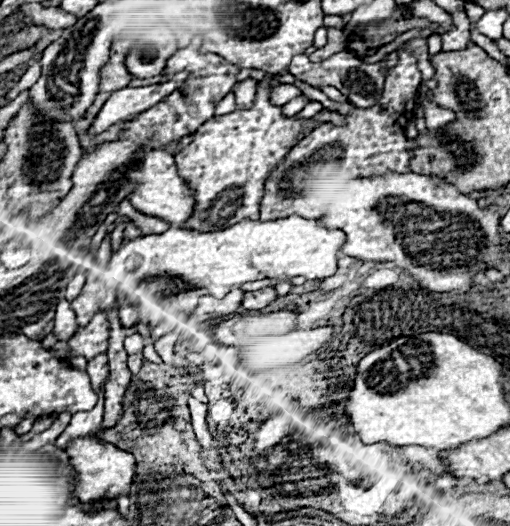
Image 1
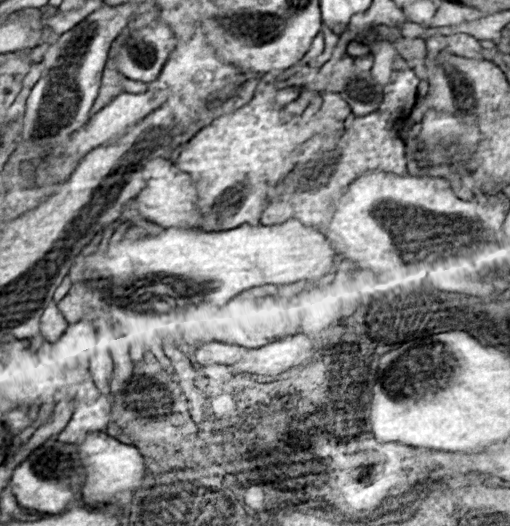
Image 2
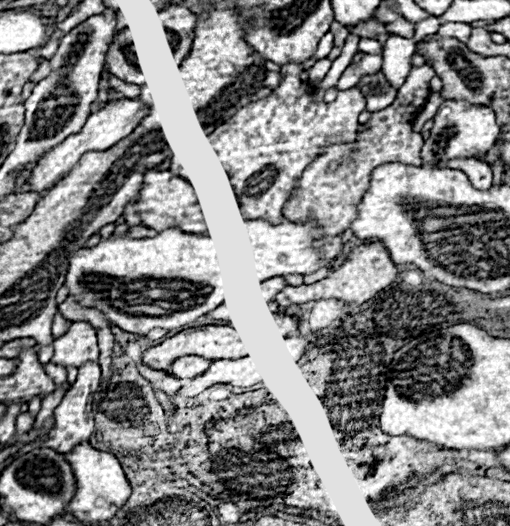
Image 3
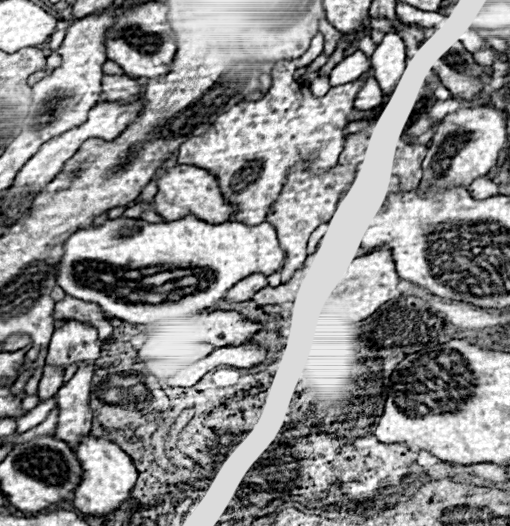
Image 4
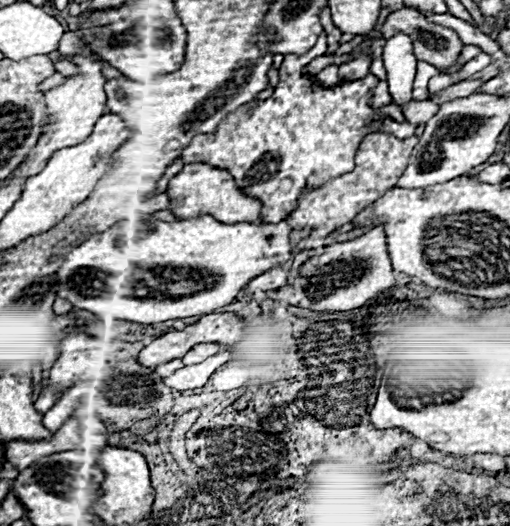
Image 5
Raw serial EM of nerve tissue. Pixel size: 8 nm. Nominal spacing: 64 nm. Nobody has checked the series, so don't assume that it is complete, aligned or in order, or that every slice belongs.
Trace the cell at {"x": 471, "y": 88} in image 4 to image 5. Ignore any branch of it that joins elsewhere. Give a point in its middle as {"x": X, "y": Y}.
{"x": 437, "y": 45}

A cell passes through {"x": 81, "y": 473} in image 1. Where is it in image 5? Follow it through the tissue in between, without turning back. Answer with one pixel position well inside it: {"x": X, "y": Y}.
{"x": 128, "y": 497}

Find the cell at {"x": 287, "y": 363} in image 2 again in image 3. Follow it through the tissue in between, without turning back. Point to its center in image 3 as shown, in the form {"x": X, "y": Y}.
{"x": 248, "y": 372}

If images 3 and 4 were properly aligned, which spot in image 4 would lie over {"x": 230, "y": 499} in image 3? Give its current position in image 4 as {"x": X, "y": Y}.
{"x": 255, "y": 495}

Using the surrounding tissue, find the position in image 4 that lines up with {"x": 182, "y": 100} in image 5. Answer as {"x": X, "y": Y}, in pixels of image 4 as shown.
{"x": 177, "y": 102}

